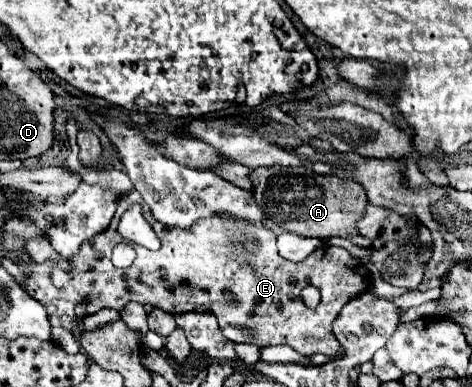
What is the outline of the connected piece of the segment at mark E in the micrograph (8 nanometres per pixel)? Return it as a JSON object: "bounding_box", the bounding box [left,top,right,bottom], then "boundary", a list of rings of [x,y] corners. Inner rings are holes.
{"bounding_box":[25,191,369,359],"boundary":[[[131,191],[119,199],[111,225],[91,241],[85,241],[79,253],[71,257],[71,263],[73,281],[65,289],[57,289],[51,283],[49,265],[37,265],[35,261],[31,261],[25,283],[25,291],[29,291],[33,299],[41,305],[57,307],[57,319],[51,319],[51,323],[69,331],[75,329],[75,303],[85,297],[91,299],[87,305],[87,315],[103,307],[113,307],[119,311],[127,301],[137,301],[169,313],[213,313],[219,319],[223,335],[235,343],[253,343],[257,347],[285,343],[299,355],[323,353],[331,359],[337,357],[343,347],[337,341],[335,347],[331,347],[331,313],[323,313],[325,307],[329,309],[331,303],[347,303],[349,299],[365,293],[369,287],[367,267],[359,261],[349,261],[347,249],[323,245],[307,259],[293,263],[279,255],[273,231],[247,221],[237,221],[233,217],[209,217],[187,231],[167,229],[153,221],[149,207],[141,201],[137,191]],[[133,203],[141,203],[143,217],[153,225],[161,239],[161,249],[149,251],[133,243],[133,249],[137,251],[133,265],[127,269],[117,269],[111,263],[111,251],[117,243],[121,243],[117,225],[121,215]],[[309,285],[317,287],[321,293],[321,301],[313,309],[307,307],[301,297],[301,291]],[[227,291],[235,297],[235,305],[227,301]],[[245,325],[253,327],[257,337],[249,339],[249,335],[241,331]]]}

